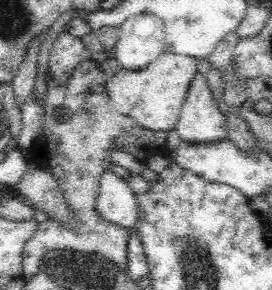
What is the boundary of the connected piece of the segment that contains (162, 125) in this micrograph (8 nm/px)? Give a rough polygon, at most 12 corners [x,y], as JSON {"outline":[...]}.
{"outline":[[162,53],[120,69],[106,90],[119,114],[174,130],[196,58]]}

